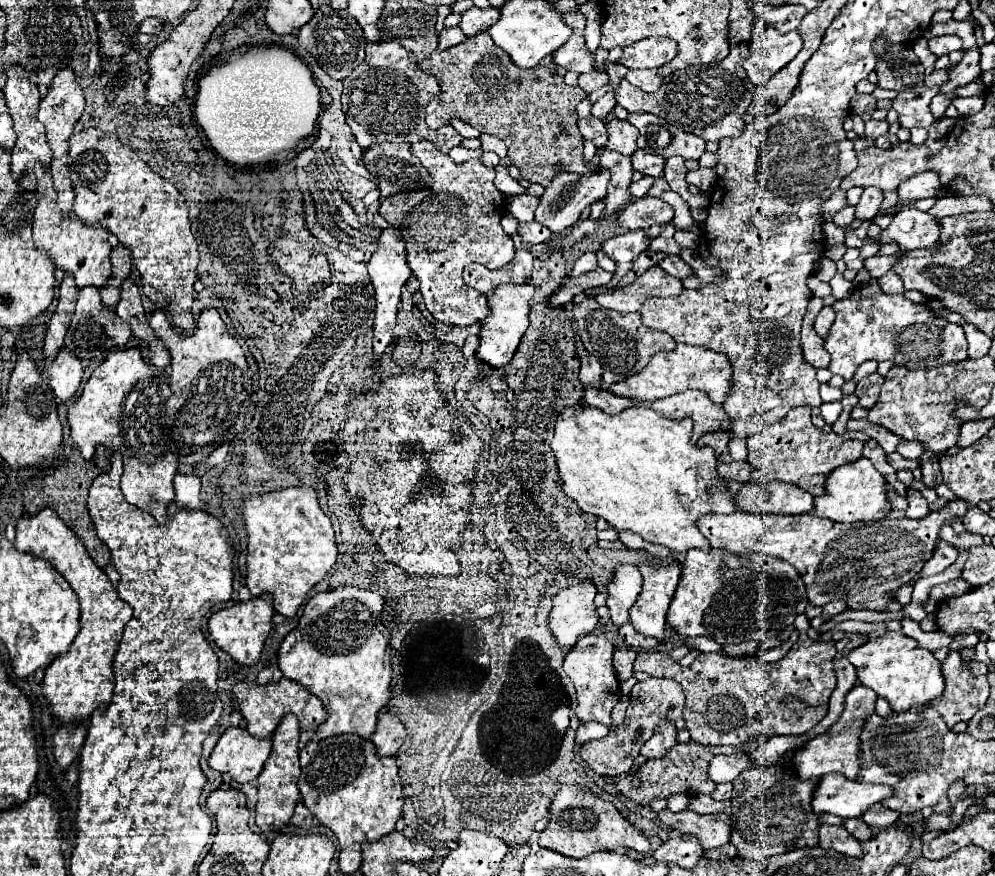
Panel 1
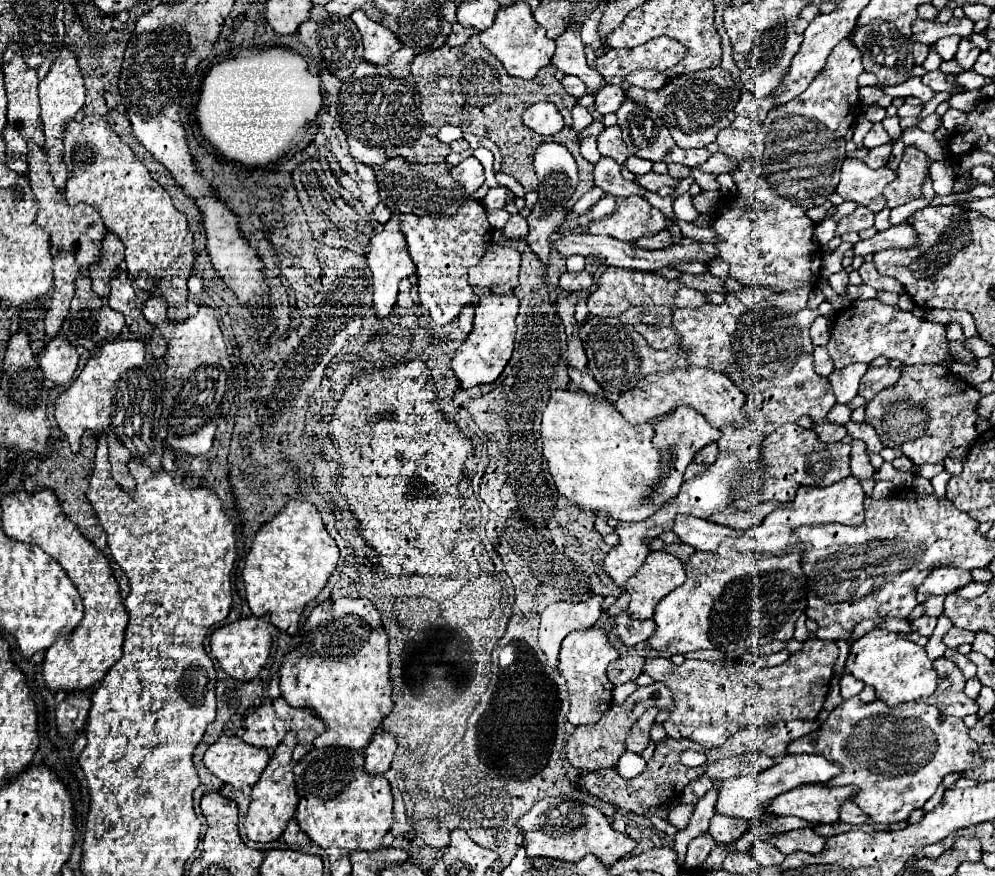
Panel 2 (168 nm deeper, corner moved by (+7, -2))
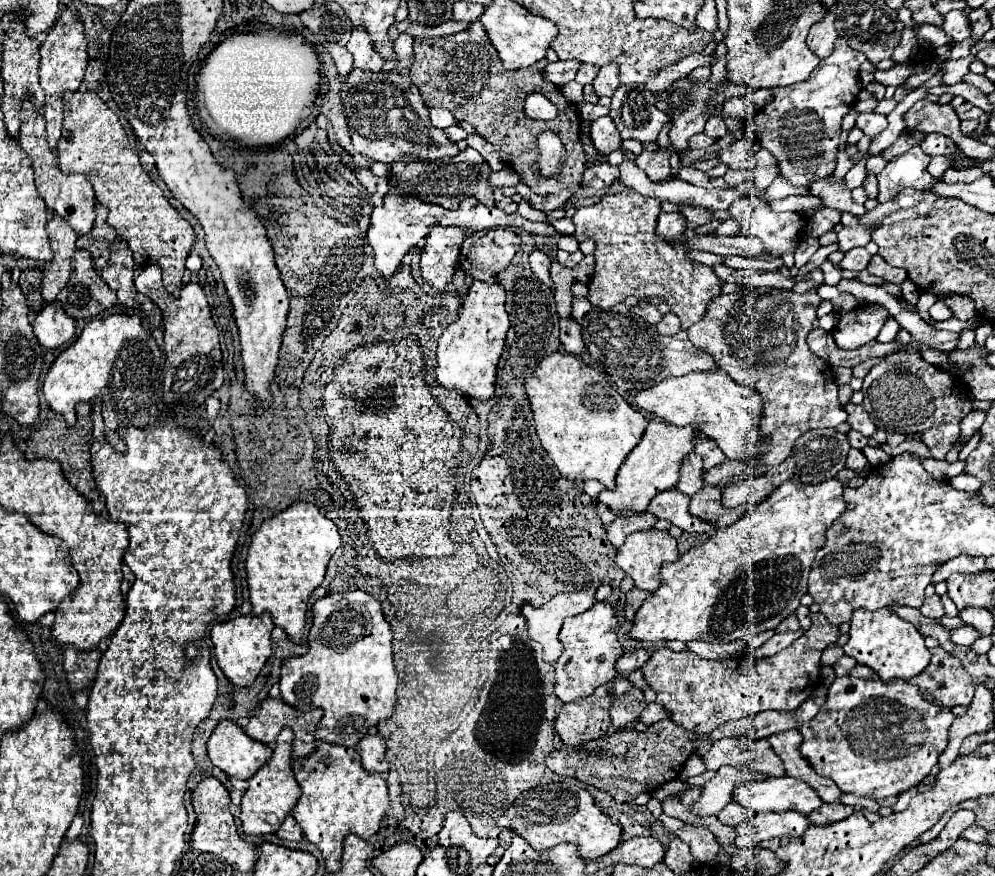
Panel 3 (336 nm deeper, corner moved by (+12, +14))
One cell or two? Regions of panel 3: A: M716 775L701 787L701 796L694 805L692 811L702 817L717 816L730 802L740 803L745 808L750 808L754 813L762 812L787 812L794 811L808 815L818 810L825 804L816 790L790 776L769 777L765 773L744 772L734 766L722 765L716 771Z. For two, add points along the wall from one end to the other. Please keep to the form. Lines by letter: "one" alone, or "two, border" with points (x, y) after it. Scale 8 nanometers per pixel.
A: two, border (768, 777), (743, 781), (732, 791), (733, 800)

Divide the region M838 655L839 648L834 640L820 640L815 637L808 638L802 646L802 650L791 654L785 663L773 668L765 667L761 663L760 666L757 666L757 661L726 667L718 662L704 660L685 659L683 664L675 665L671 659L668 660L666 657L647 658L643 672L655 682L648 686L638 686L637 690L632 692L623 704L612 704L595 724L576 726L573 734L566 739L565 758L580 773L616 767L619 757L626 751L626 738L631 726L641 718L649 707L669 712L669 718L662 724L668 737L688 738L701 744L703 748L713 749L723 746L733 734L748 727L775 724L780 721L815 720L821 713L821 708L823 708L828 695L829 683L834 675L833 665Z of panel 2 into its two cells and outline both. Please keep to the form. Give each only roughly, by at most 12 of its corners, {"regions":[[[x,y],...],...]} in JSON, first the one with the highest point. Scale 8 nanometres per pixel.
{"regions":[[[808,638],[773,668],[646,659],[667,736],[714,749],[818,718],[838,655]],[[665,684],[638,686],[595,724],[576,726],[565,758],[580,773],[616,767],[645,710],[668,711]]]}

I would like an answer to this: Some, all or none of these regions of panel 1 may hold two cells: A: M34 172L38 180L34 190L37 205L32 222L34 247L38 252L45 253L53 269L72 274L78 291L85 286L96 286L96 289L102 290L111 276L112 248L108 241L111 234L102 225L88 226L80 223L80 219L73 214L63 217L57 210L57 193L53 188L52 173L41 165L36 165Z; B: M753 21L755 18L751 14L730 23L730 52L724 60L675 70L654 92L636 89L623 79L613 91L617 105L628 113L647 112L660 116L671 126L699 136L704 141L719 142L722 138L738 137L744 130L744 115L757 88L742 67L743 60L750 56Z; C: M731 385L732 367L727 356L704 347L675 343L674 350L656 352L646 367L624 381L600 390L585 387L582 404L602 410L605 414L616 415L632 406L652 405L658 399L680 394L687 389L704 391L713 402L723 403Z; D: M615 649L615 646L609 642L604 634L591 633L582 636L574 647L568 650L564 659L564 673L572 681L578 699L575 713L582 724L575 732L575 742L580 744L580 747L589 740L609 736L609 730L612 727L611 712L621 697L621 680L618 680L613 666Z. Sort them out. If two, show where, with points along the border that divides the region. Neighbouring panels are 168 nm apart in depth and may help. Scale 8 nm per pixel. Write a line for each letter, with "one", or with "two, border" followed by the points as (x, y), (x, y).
A: one
B: one
C: two, border (608, 388), (617, 395), (638, 399), (643, 404)
D: two, border (582, 722), (594, 720), (604, 723), (609, 727)

